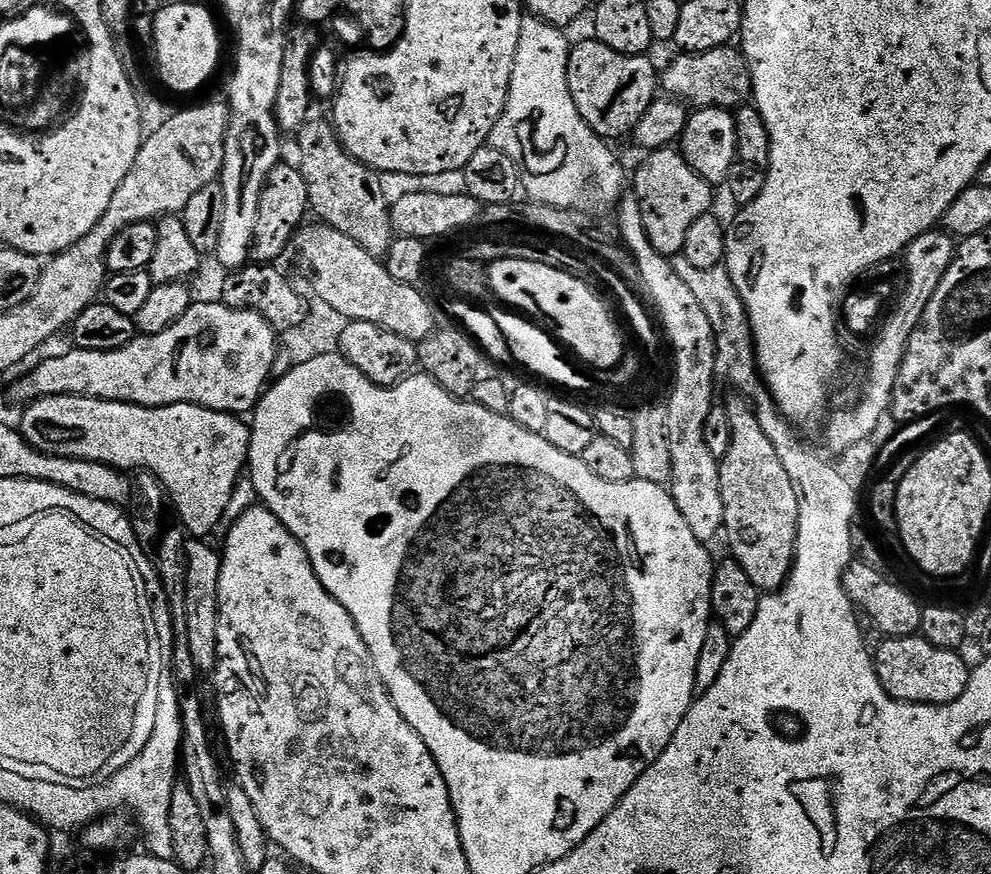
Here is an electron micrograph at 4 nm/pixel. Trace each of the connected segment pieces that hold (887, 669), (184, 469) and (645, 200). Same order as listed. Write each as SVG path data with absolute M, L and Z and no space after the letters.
M919 634L884 638L874 649L874 663L880 684L886 690L886 694L907 704L949 704L960 697L966 690L970 675L970 664L967 664L962 657L960 652L942 650L934 646Z
M43 396L40 400L31 401L25 408L28 409L25 410L20 424L18 423L18 431L21 436L26 438L26 442L30 442L30 446L42 450L42 454L46 454L47 456L82 458L90 462L102 462L103 464L108 464L111 468L119 468L121 470L136 468L135 470L153 472L162 482L162 486L166 486L166 490L172 495L172 501L178 510L180 520L183 522L185 529L196 538L208 538L208 535L216 527L221 527L224 515L226 514L226 506L230 506L230 498L234 494L237 482L242 479L242 473L245 471L248 462L248 451L250 450L250 442L252 441L251 427L245 421L243 424L240 421L243 419L231 412L215 412L197 404L167 404L161 408L143 408L140 404L123 404L122 402L114 402L113 400L90 398L89 396Z
M672 146L655 149L634 172L634 178L640 213L646 222L646 234L654 250L669 258L681 255L690 225L702 218L702 214L713 211L713 185L707 184L686 162L684 155Z

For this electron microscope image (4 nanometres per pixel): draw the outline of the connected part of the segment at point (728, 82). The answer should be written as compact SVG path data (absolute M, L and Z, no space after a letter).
M725 46L723 48L715 48L714 50L710 50L709 52L690 52L687 55L680 54L677 55L677 60L673 62L672 65L669 66L668 69L663 69L662 72L662 88L664 88L669 97L675 98L677 101L683 102L685 105L691 106L693 109L698 108L726 108L729 110L736 110L740 108L741 105L747 105L749 101L752 100L752 75L750 74L750 66L746 62L746 58L744 57L743 51L736 46Z

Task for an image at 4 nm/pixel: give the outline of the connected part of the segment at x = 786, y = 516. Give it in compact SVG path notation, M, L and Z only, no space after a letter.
M736 399L740 400L727 405L732 430L730 450L718 462L724 507L722 532L725 537L728 535L731 559L737 560L750 582L767 594L777 592L792 572L800 517L798 494L794 494L794 482L786 475L778 450L774 450L766 430L758 423L755 408L747 399Z

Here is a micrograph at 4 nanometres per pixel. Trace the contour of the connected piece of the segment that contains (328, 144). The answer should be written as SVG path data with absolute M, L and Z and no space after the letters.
M309 122L295 133L294 140L300 147L298 167L307 186L311 213L321 223L328 224L348 238L358 242L372 257L387 257L394 239L390 200L386 198L383 177L361 160L355 160L342 146L331 123Z

